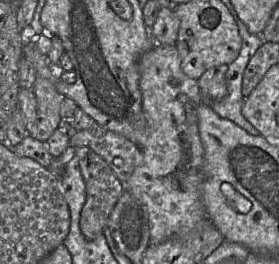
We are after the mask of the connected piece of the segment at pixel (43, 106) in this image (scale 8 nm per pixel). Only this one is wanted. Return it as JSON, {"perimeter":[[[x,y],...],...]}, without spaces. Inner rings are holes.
{"perimeter":[[[36,77],[33,91],[37,102],[37,119],[28,135],[46,142],[58,129],[60,109],[65,96],[56,90],[53,82],[41,77]]]}

